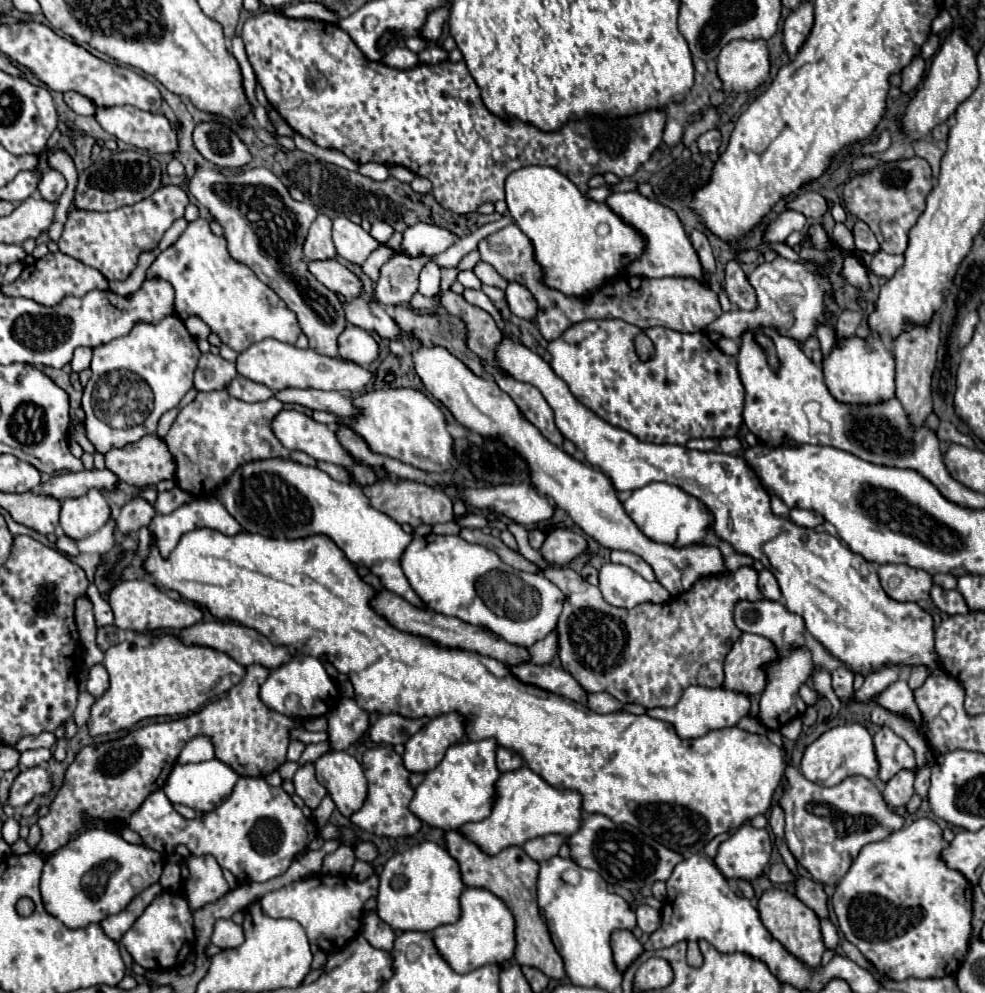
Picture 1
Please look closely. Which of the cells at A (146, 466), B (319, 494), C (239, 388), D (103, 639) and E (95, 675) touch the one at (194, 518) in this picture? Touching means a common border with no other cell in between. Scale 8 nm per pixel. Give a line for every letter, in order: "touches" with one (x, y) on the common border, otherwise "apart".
A: apart
B: touches (227, 511)
C: apart
D: apart
E: apart

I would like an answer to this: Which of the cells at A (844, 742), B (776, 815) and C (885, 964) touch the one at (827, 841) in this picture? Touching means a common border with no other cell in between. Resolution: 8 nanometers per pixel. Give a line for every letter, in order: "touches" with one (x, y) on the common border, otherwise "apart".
A: touches (837, 783)
B: touches (784, 819)
C: touches (863, 847)

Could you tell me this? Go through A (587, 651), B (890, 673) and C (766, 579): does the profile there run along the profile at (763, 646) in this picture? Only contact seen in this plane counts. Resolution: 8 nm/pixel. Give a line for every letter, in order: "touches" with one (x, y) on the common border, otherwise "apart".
A: touches (724, 660)
B: apart
C: apart

